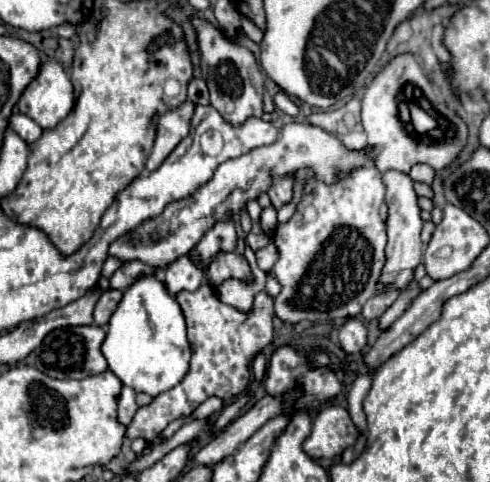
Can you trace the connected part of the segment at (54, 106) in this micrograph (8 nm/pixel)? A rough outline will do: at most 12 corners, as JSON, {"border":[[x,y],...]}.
{"border":[[42,63],[20,113],[54,129],[74,107],[62,65]]}

